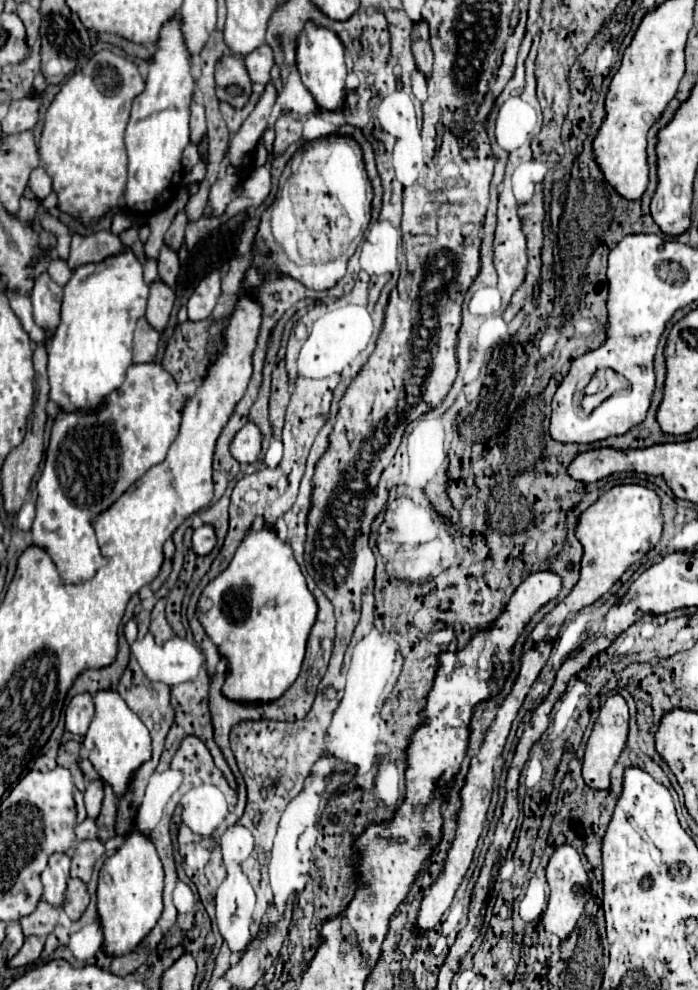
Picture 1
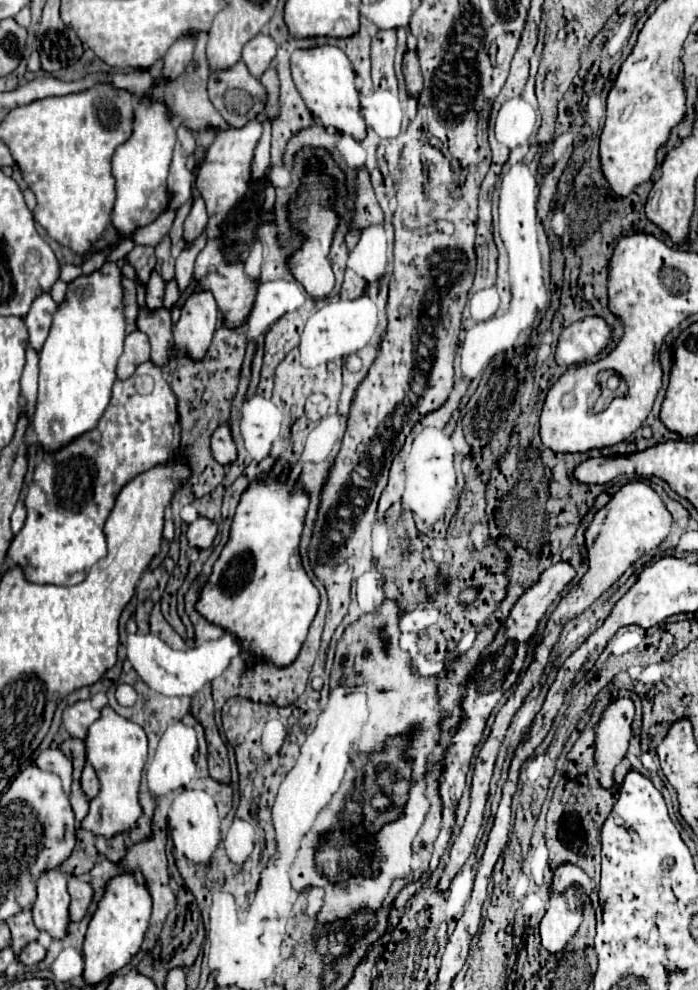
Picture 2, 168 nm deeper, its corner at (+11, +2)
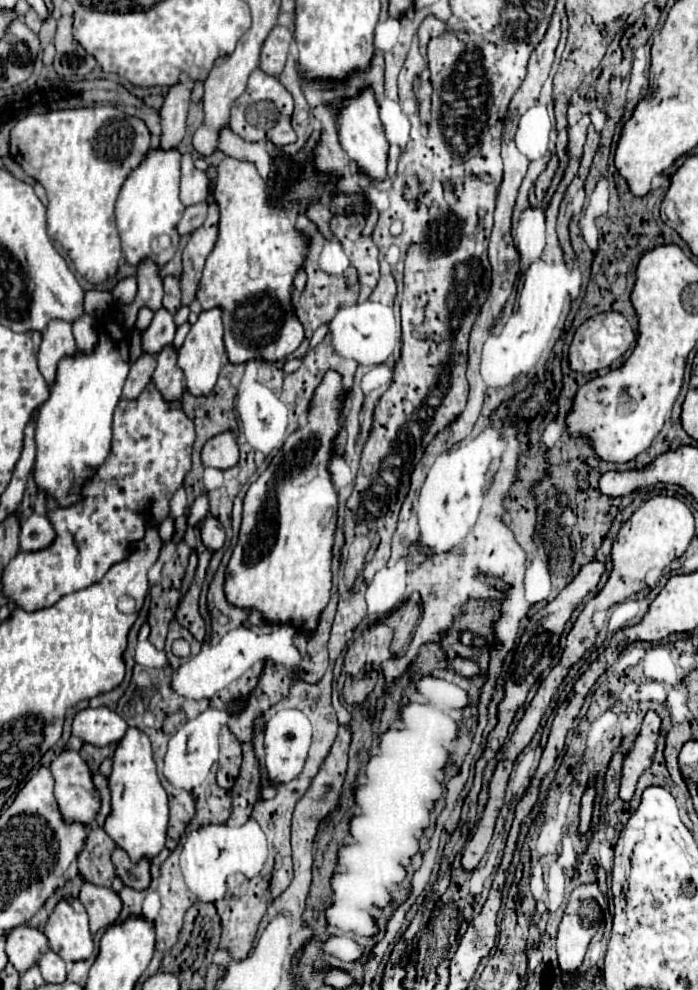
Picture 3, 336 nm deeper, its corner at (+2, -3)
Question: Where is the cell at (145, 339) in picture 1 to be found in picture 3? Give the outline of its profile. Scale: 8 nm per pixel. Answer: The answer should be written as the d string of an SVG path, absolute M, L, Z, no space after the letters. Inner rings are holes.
M144 351L144 353L142 353L136 361L132 361L132 365L130 365L130 373L128 373L128 379L126 379L122 397L124 397L124 399L134 399L134 397L138 397L138 395L142 393L142 389L150 383L154 369L156 369L156 355Z

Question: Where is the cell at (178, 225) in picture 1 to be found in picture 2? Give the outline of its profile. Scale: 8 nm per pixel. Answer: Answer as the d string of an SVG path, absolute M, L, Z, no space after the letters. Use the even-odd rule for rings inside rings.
M165 236L165 238L157 244L157 248L155 248L155 256L157 256L157 266L155 266L155 270L157 270L157 274L159 274L165 282L169 282L169 280L175 276L175 260L173 260L169 248L171 248L169 236Z

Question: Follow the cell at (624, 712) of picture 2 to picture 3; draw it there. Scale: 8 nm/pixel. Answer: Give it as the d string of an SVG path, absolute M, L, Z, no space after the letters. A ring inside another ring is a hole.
M648 711L644 715L642 729L636 735L636 739L634 739L634 743L622 763L622 779L620 779L620 799L622 801L632 799L638 777L654 759L658 729L660 729L660 717L654 711Z

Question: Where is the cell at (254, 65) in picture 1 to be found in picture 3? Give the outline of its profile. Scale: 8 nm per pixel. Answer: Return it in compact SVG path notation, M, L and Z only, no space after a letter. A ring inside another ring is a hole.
M276 25L270 31L270 35L266 37L266 41L262 45L262 53L260 53L260 69L266 75L278 77L278 73L282 73L292 41L294 41L294 35L288 27Z

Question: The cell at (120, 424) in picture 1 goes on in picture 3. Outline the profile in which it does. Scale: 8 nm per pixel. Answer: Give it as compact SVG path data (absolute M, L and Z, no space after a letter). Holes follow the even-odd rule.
M148 383L146 389L136 399L120 399L114 411L114 435L112 449L106 461L94 471L94 475L82 485L78 503L62 507L54 497L46 497L46 515L56 531L54 541L40 551L20 551L4 569L2 591L24 611L36 611L54 605L60 597L86 589L98 583L104 573L118 561L128 555L128 545L144 537L144 519L146 503L150 503L148 513L154 523L162 523L168 515L168 501L174 491L182 485L186 473L190 471L190 451L194 443L194 423L182 411L180 401L168 401L158 391L154 383Z

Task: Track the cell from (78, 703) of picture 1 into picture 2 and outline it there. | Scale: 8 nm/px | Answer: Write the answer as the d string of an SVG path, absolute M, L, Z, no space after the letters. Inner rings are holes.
M83 700L83 702L77 702L77 704L69 706L69 708L63 712L63 726L67 728L67 732L69 732L71 736L85 740L89 726L91 726L97 718L99 718L99 712L91 706L89 700Z

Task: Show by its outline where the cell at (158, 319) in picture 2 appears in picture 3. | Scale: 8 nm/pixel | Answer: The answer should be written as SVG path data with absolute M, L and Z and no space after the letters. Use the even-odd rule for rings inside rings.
M166 345L162 347L162 351L156 355L158 359L158 367L152 375L152 381L156 383L156 387L160 389L160 393L166 399L180 399L182 391L184 391L184 373L182 369L176 365L176 347Z

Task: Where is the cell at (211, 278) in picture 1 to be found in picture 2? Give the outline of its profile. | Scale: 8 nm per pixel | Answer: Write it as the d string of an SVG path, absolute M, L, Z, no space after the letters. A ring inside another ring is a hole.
M195 292L181 308L181 318L173 328L173 348L181 356L201 360L209 350L215 328L219 326L219 308L211 292Z

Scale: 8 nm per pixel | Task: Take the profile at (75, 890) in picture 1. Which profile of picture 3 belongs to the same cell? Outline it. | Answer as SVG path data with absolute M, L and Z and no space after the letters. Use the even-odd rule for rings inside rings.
M84 883L80 889L80 901L86 907L90 917L90 931L96 933L100 927L108 927L118 919L122 909L122 901L116 891L108 887L98 887L92 883Z

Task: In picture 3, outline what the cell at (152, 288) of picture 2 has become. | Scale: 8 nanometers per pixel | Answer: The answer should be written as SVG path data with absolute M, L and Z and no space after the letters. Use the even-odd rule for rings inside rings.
M166 309L156 311L150 327L142 335L142 349L148 353L158 353L158 349L162 349L162 345L172 343L174 331L176 331L174 315Z

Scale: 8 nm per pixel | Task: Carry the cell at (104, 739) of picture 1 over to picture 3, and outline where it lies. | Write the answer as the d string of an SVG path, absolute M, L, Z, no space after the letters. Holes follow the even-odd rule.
M128 727L126 735L118 741L118 747L112 757L112 773L108 777L110 789L110 815L106 817L104 831L114 839L114 843L124 849L132 861L142 857L154 857L164 849L166 829L168 829L168 795L160 785L156 775L156 765L152 759L150 737L136 729Z

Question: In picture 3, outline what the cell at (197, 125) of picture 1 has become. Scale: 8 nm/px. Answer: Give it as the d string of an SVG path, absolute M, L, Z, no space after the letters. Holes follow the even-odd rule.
M184 153L182 157L182 181L180 181L180 201L184 207L206 201L208 197L208 177L204 171L194 167L192 153Z

